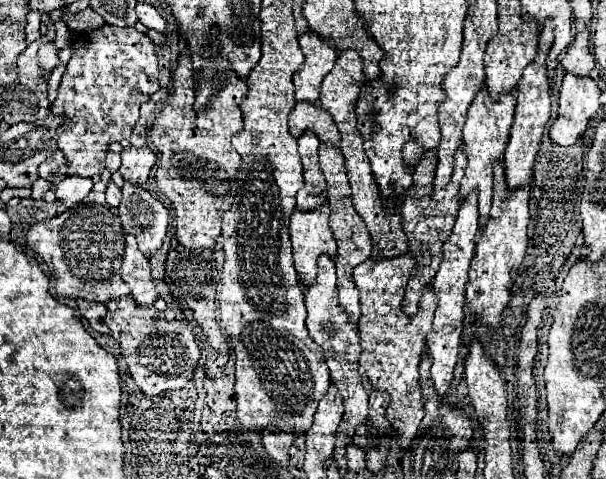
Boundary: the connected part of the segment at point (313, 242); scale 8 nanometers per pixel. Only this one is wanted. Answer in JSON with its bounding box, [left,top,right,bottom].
[290,204,336,288]

